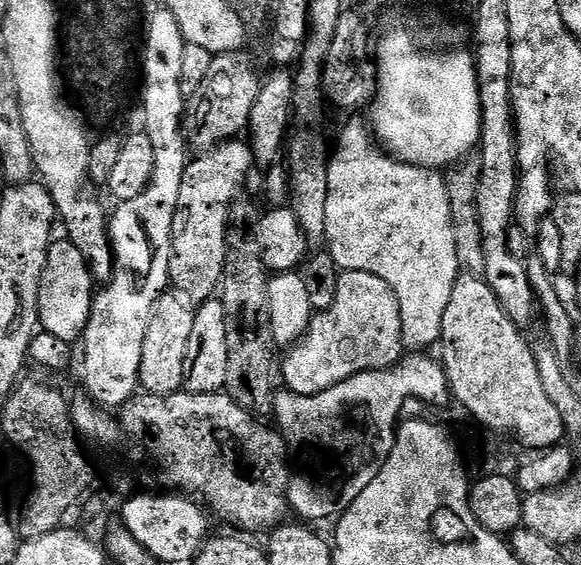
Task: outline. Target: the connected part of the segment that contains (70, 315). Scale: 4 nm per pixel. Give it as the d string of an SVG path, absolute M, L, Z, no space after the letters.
M68 238L55 239L48 250L46 272L40 282L38 319L41 331L71 342L81 341L90 321L90 311L94 309L95 299L96 281L90 273L90 265L84 254L80 254L78 247Z

